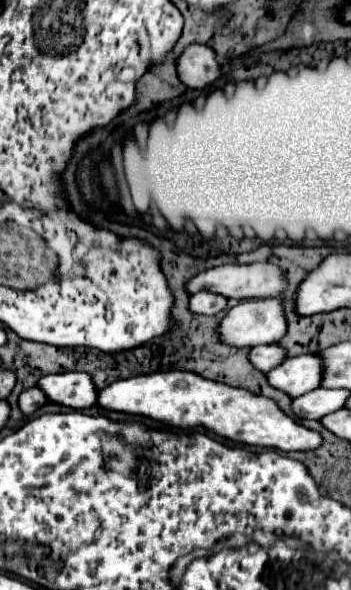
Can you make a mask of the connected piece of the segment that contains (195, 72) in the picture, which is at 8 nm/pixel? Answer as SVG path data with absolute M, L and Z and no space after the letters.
M191 43L177 57L179 79L191 89L203 89L219 77L219 63L215 51L207 45Z

